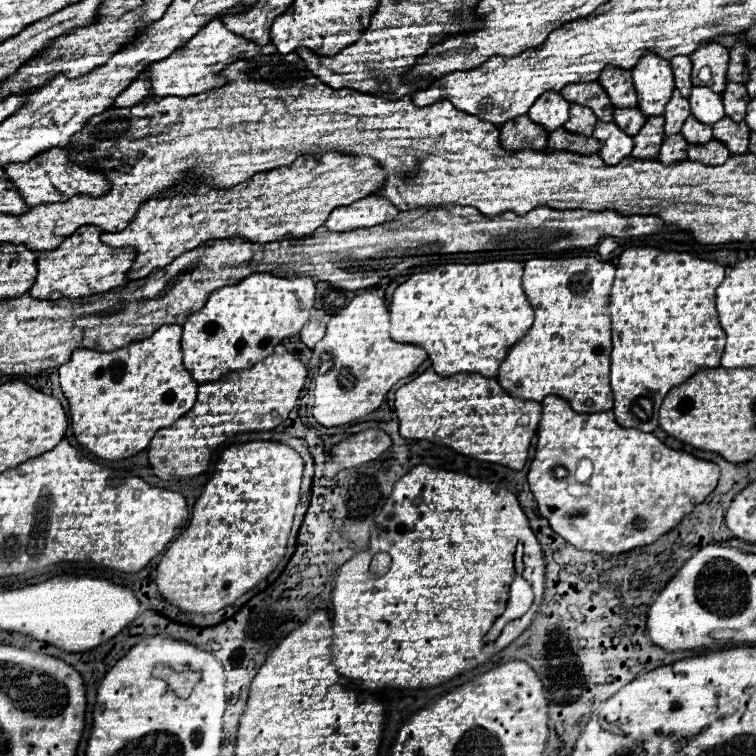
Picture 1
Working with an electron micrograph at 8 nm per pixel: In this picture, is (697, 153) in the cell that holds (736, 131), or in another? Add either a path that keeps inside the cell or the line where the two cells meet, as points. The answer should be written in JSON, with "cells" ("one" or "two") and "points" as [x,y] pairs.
{"cells":"two","points":[[713,139],[722,142],[722,144],[724,144],[724,146],[726,146],[726,148],[728,148],[728,150],[731,152],[731,155]]}

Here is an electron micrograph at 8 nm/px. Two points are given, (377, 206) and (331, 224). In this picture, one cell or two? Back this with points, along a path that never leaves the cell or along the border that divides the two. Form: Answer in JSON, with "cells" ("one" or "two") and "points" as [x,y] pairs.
{"cells":"one","points":[[376,214],[338,227]]}

